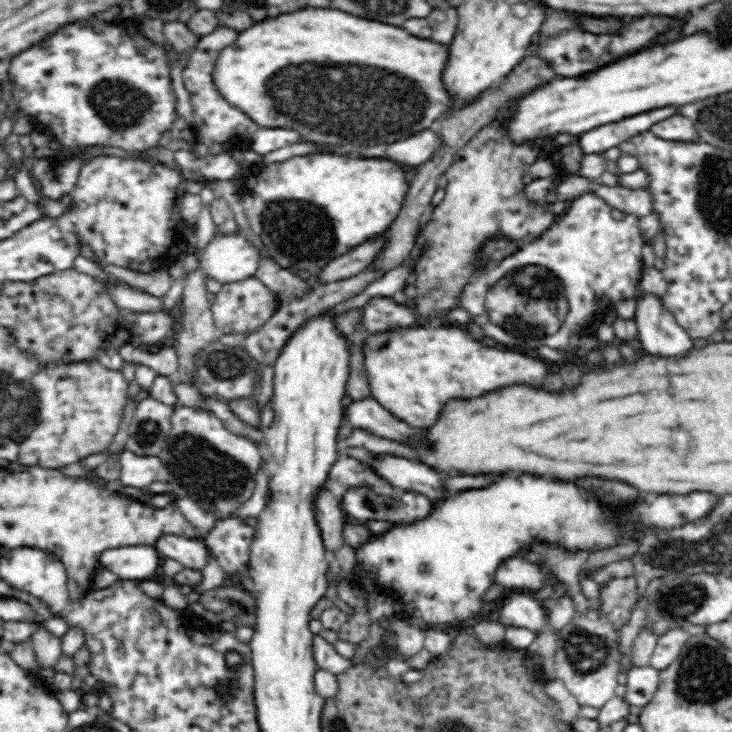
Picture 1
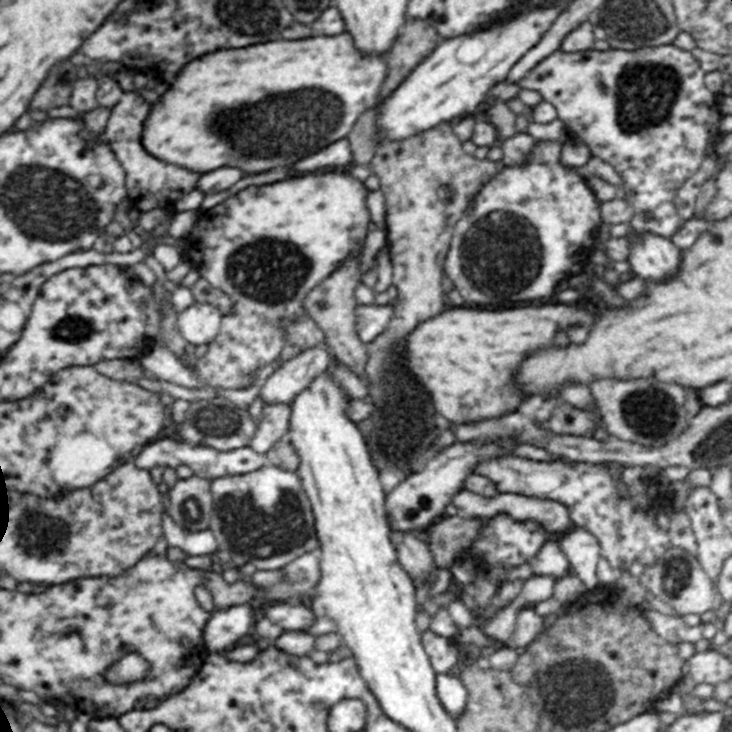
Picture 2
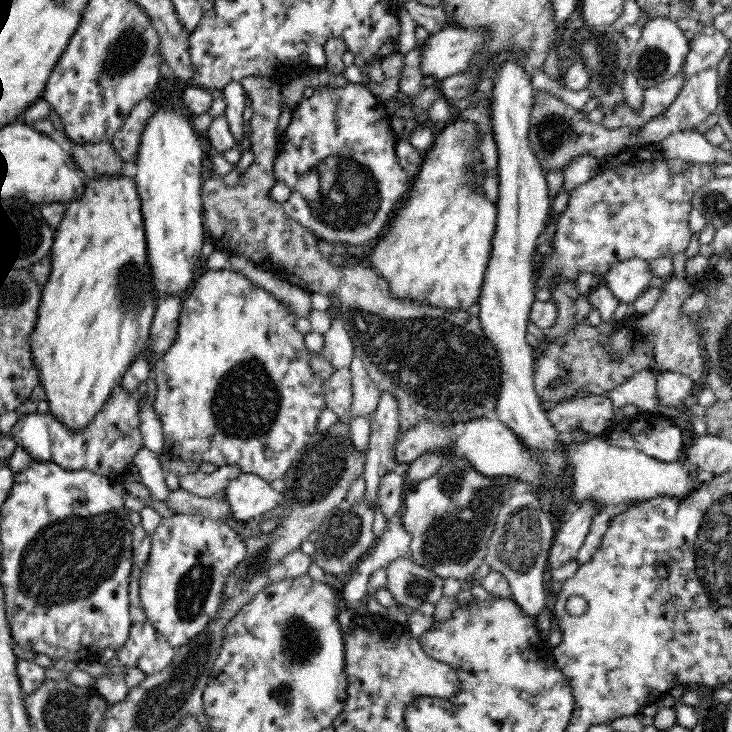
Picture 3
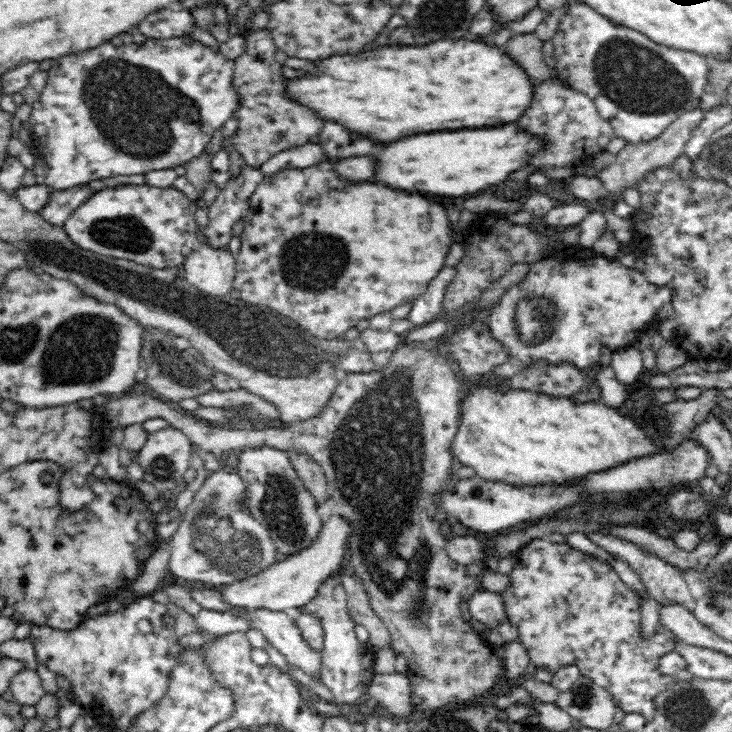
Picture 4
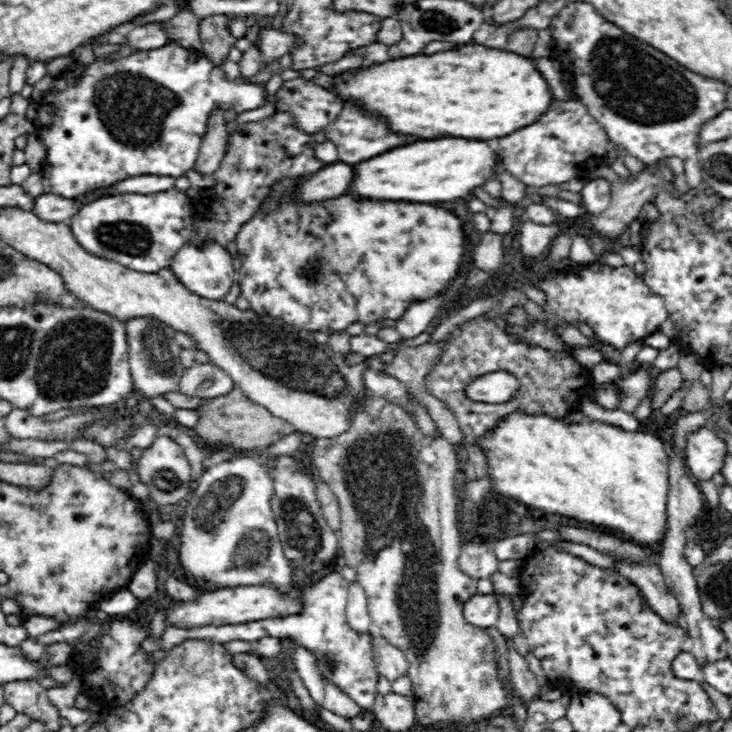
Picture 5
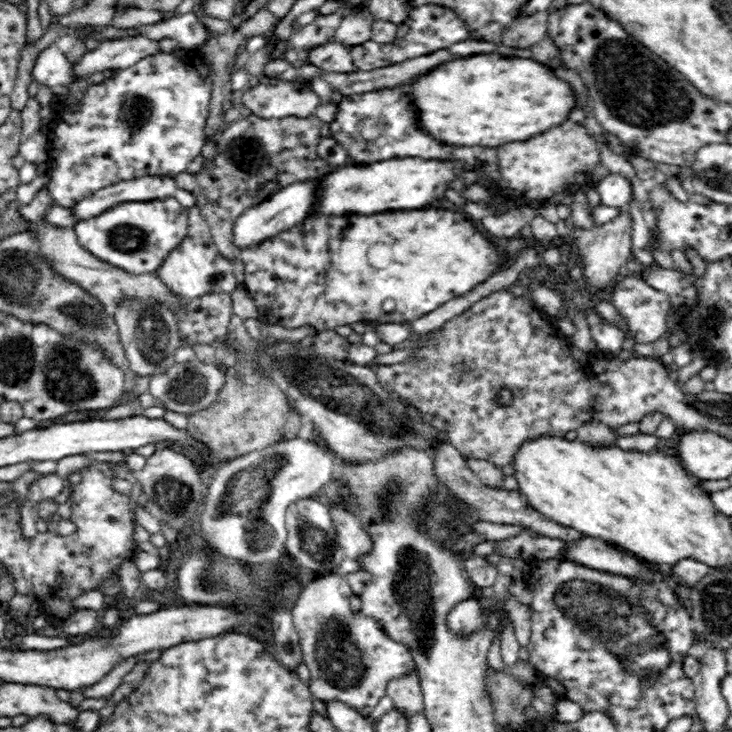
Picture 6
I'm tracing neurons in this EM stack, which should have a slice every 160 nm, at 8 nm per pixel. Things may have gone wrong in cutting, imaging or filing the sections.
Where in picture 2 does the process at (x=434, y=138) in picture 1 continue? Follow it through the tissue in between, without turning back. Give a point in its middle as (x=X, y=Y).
(x=335, y=155)

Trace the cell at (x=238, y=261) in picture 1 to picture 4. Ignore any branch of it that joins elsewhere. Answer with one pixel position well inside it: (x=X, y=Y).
(x=212, y=269)

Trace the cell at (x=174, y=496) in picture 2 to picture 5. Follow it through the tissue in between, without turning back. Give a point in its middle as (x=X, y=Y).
(x=165, y=470)

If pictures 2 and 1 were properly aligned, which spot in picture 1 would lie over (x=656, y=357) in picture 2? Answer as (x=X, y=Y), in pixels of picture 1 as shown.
(x=641, y=457)

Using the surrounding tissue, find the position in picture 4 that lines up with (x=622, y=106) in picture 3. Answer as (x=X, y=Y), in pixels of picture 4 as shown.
(x=665, y=576)

